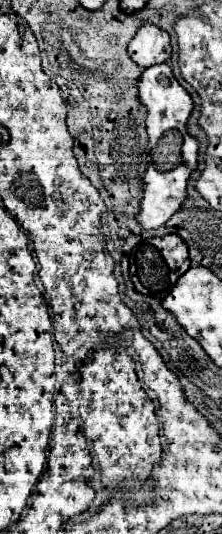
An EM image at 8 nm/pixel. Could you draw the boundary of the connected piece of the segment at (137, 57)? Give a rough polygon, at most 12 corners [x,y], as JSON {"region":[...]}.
{"region":[[141,26],[129,56],[141,68],[171,58],[169,34]]}

